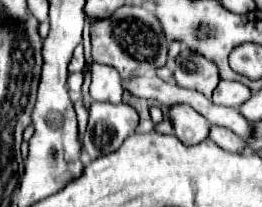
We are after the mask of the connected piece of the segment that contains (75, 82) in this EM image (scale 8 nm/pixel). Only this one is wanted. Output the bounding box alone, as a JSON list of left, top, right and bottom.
[67,73,82,102]

